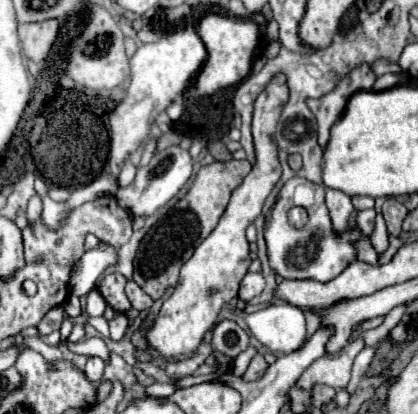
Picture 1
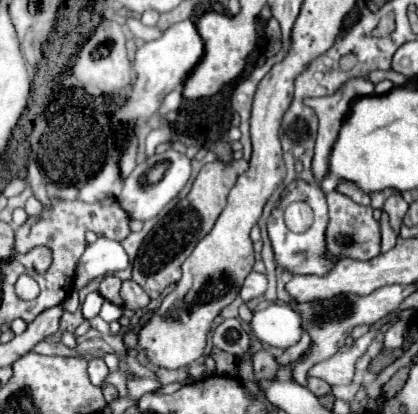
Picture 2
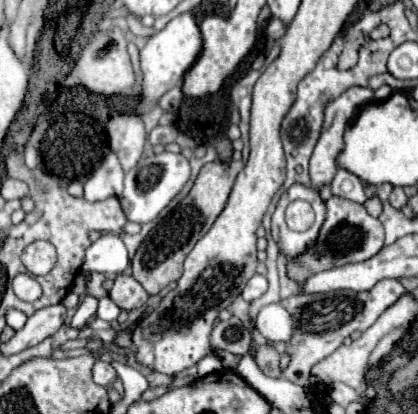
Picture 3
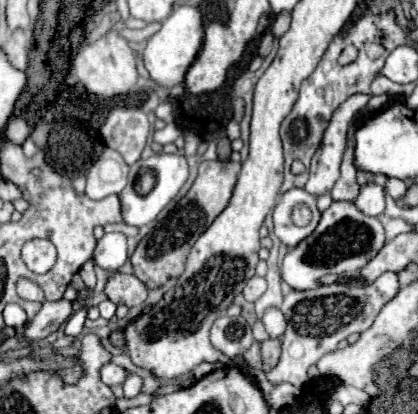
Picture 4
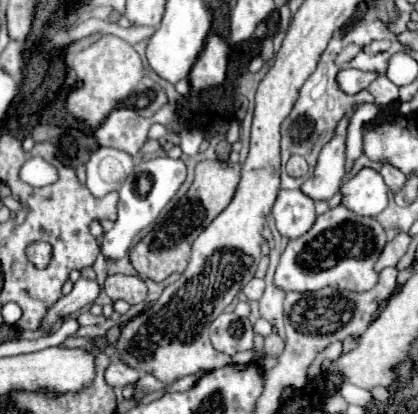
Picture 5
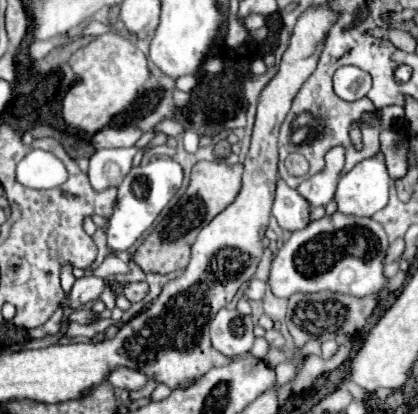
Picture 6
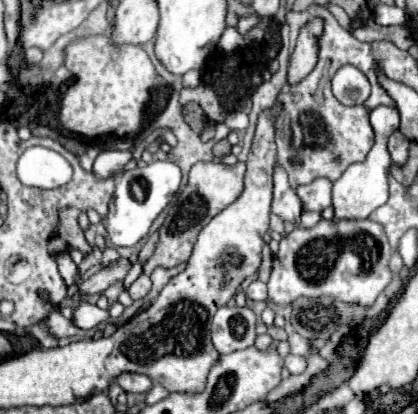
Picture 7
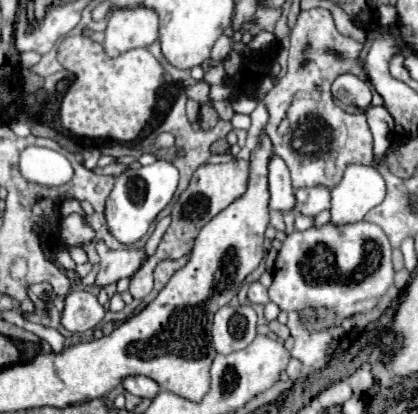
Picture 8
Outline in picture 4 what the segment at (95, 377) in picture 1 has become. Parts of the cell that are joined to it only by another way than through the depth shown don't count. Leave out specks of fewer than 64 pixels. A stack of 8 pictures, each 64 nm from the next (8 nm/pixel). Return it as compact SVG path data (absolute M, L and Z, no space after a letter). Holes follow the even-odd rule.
M106 364L106 366L100 370L100 376L102 376L104 384L116 386L116 384L124 384L124 380L126 380L126 376L128 376L128 370L122 368L122 366L116 366L116 364Z

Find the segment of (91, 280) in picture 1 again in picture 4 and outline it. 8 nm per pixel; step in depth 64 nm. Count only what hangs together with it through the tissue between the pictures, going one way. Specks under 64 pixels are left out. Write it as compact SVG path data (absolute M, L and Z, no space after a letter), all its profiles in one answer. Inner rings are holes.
M104 234L98 240L94 262L106 270L118 270L128 260L126 238L114 238L114 234Z

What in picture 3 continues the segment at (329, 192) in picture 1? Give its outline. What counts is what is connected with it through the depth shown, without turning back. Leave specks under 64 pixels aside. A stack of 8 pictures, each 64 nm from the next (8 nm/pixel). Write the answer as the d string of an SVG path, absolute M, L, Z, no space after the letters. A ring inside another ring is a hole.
M332 196L326 202L326 220L318 232L316 242L300 256L290 258L286 264L286 274L290 280L302 284L306 278L330 270L330 268L338 268L344 264L354 264L354 262L364 262L368 258L372 258L380 248L384 246L384 228L380 224L378 218L372 218L362 204L356 204L352 200L346 198L338 198Z

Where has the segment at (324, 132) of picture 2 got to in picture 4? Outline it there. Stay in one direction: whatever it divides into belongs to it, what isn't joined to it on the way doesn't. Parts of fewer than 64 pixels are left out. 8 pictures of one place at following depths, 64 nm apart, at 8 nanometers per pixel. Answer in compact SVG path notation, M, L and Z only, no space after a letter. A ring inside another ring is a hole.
M354 94L350 96L332 116L332 122L324 134L324 140L312 158L310 166L310 180L306 182L304 190L312 196L330 194L336 180L340 178L340 162L346 150L346 132L354 122L358 110L368 104L370 96Z

